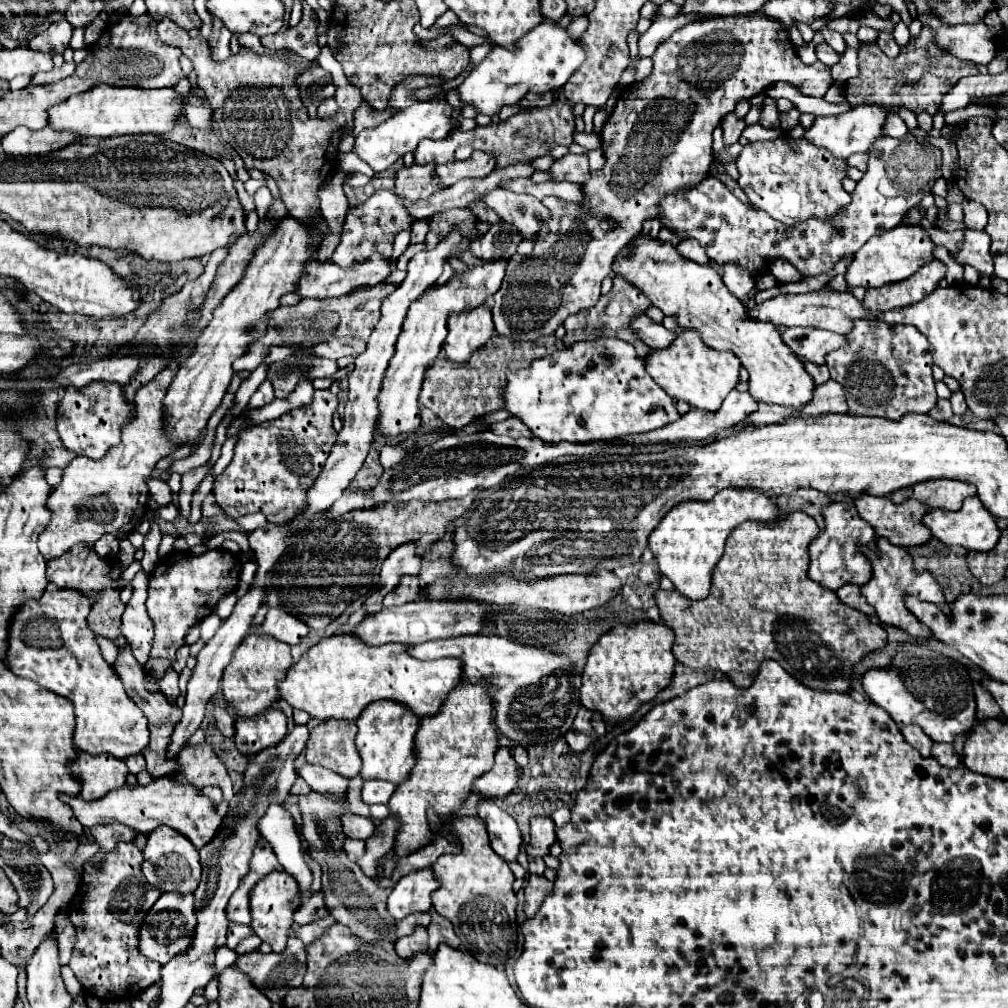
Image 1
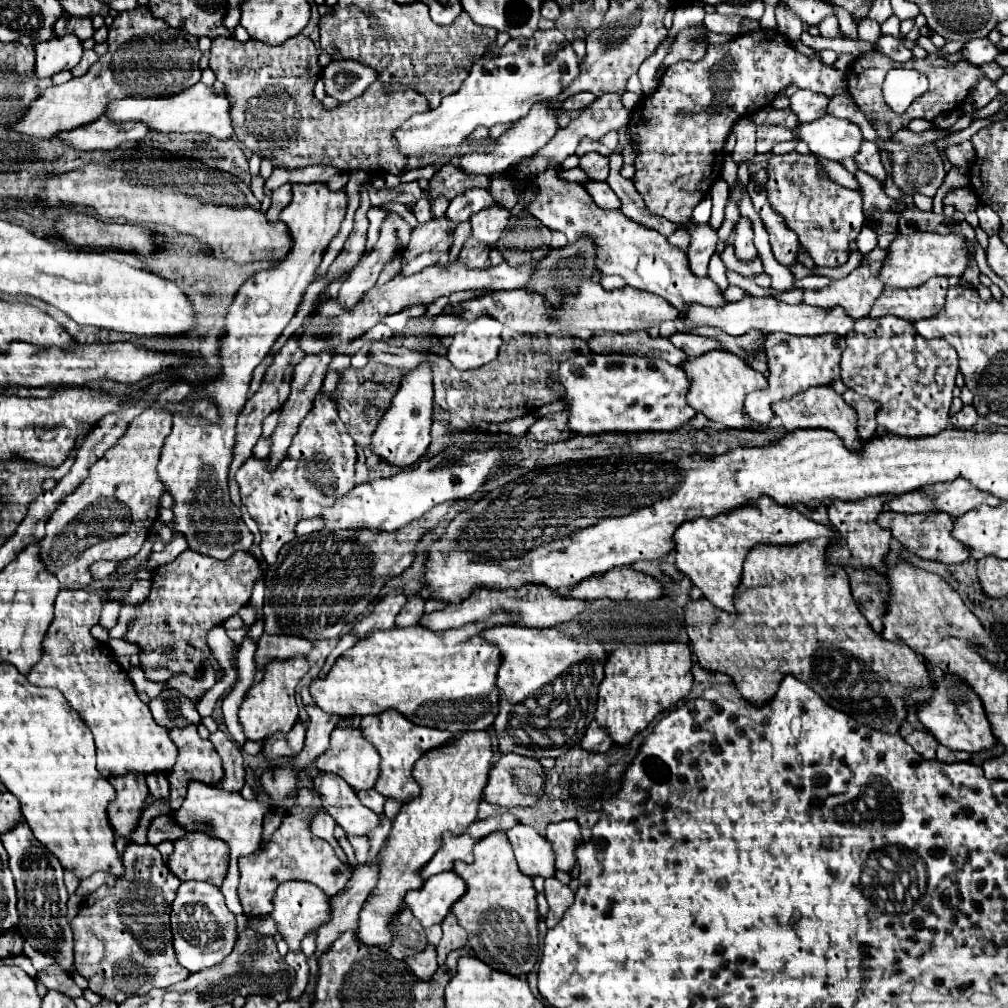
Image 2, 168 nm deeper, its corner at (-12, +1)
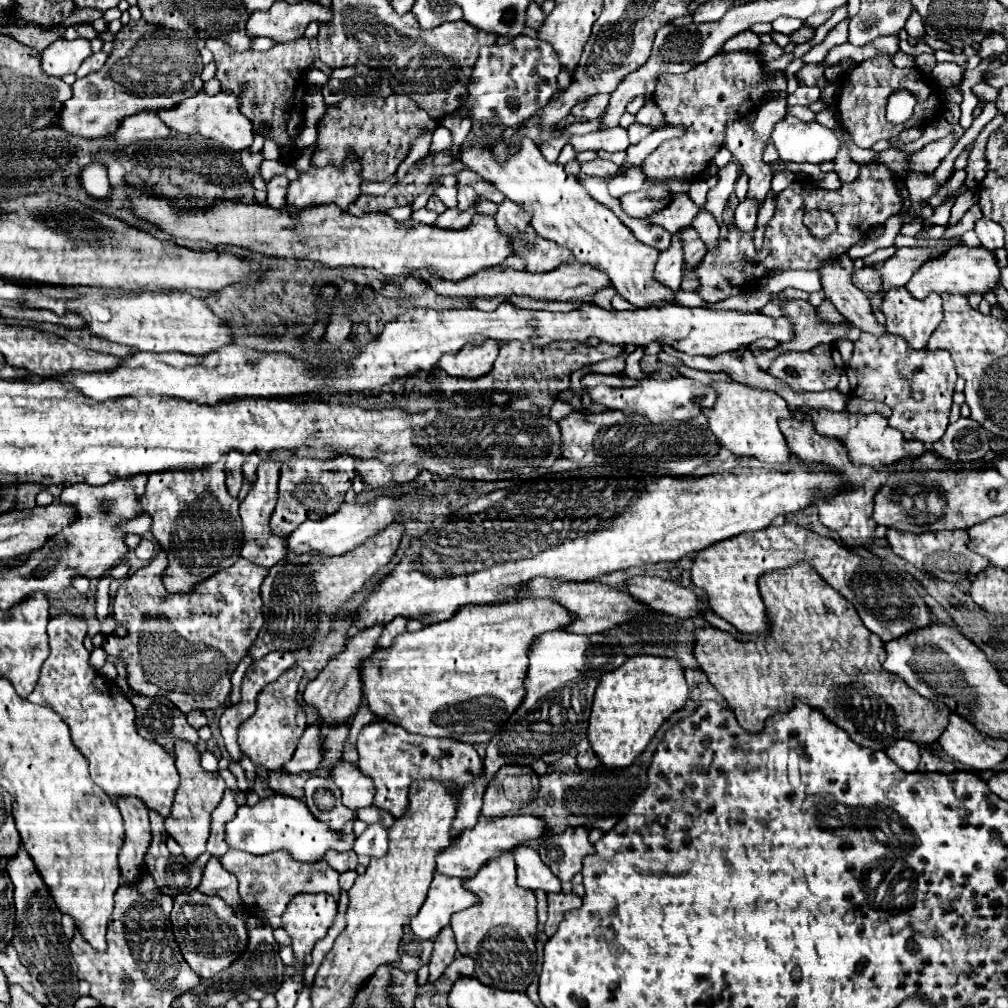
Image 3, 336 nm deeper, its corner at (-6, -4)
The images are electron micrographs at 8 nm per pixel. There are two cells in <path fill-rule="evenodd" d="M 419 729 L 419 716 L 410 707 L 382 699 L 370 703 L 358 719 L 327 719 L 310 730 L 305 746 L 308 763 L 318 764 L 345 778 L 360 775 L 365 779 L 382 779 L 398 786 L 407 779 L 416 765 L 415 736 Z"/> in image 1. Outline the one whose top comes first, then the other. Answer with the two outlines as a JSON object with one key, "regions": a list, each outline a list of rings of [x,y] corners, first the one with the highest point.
{"regions":[[[[382,699],[370,703],[355,722],[355,747],[362,763],[359,774],[362,780],[382,779],[398,786],[407,779],[417,762],[415,736],[419,729],[419,716],[399,701]]],[[[327,719],[309,732],[305,746],[308,763],[321,765],[345,778],[360,774],[362,763],[355,747],[355,720]]]]}

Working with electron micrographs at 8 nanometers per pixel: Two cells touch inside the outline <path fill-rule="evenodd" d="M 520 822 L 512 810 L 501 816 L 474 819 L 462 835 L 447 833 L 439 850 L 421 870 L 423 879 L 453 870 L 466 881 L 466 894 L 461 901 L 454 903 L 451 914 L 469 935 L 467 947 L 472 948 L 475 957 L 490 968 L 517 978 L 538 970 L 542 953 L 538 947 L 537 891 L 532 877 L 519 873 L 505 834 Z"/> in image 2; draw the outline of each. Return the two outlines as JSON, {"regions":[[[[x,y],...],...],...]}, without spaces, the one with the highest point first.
{"regions":[[[[509,810],[501,816],[491,816],[484,820],[474,819],[474,822],[470,823],[470,827],[462,835],[447,833],[439,850],[421,870],[422,878],[429,879],[435,874],[453,870],[459,861],[471,863],[473,848],[478,841],[482,841],[484,837],[489,837],[493,833],[507,832],[520,822],[512,810]]],[[[497,832],[478,841],[473,848],[473,861],[457,862],[453,872],[466,881],[467,889],[461,901],[454,903],[451,914],[468,933],[467,947],[474,950],[475,957],[490,968],[517,978],[538,970],[542,951],[538,947],[537,891],[532,877],[519,873],[508,835]]]]}

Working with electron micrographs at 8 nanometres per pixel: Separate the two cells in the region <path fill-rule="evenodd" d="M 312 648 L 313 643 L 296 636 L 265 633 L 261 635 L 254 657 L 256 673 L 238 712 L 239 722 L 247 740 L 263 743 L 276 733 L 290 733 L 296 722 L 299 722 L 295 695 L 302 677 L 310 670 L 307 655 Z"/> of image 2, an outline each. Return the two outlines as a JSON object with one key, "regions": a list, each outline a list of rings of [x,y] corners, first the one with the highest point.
{"regions":[[[[263,633],[257,642],[254,657],[256,673],[251,687],[263,680],[264,671],[274,661],[289,661],[298,656],[307,657],[313,648],[310,641],[289,635],[268,635]]],[[[305,656],[290,658],[289,661],[274,661],[267,666],[263,680],[247,689],[239,706],[238,718],[247,740],[263,743],[276,733],[286,734],[293,730],[296,722],[299,722],[295,695],[308,670],[310,665]]]]}

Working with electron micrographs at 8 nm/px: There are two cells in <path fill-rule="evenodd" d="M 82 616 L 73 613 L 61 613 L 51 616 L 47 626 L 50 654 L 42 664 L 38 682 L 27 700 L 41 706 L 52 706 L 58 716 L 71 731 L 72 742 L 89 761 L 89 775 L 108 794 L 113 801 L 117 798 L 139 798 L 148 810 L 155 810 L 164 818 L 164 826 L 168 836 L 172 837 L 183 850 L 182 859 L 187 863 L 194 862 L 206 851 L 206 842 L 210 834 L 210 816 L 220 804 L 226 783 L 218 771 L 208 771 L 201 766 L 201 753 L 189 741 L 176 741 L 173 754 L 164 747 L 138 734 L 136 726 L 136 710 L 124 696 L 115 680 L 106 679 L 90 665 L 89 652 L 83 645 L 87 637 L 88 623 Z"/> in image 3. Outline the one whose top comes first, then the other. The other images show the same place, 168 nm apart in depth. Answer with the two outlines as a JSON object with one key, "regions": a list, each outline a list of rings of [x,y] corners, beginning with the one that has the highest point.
{"regions":[[[[73,613],[51,616],[47,626],[50,654],[44,660],[38,682],[27,700],[41,706],[52,706],[58,716],[68,724],[72,742],[81,751],[81,755],[89,761],[89,775],[92,782],[102,788],[109,798],[113,801],[123,797],[139,798],[148,810],[155,810],[161,817],[167,818],[179,787],[175,757],[158,743],[138,734],[136,710],[132,702],[124,696],[115,680],[106,679],[90,665],[91,652],[83,645],[88,631],[86,621],[84,617]]],[[[176,741],[173,756],[175,767],[179,774],[179,787],[167,818],[164,818],[164,826],[168,836],[172,837],[183,850],[182,859],[187,863],[194,862],[199,855],[206,851],[206,842],[210,834],[210,816],[220,804],[226,783],[218,774],[218,771],[208,771],[201,766],[201,753],[199,753],[189,741]]]]}

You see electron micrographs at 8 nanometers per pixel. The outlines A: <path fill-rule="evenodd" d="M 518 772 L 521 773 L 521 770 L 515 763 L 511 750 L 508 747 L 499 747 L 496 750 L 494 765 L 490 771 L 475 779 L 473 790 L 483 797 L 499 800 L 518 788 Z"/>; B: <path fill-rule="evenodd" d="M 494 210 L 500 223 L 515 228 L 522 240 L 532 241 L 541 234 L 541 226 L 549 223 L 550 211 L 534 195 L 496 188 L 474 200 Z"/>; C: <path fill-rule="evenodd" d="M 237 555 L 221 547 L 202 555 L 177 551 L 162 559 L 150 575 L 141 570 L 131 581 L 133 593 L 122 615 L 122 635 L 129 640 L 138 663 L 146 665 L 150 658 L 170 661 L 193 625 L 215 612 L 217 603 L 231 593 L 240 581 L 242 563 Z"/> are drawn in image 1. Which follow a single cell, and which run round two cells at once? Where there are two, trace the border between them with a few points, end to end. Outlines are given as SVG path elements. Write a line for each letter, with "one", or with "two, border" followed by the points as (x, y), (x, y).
A: one
B: one
C: two, border (149, 575), (144, 605), (153, 623), (154, 630), (151, 648), (148, 653), (151, 657)

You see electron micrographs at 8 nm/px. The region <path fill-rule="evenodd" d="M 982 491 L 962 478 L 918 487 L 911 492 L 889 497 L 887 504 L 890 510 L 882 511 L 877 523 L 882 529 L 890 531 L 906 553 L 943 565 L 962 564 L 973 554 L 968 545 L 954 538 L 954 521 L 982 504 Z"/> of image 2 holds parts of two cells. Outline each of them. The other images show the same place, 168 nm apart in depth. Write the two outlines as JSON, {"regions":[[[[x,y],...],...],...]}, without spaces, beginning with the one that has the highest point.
{"regions":[[[[958,478],[891,496],[887,504],[894,513],[946,513],[955,519],[982,504],[982,491],[966,479]]],[[[882,511],[877,519],[882,529],[890,531],[892,537],[902,544],[904,552],[914,554],[923,561],[933,561],[943,565],[962,564],[973,555],[968,545],[954,538],[952,533],[954,521],[955,519],[946,513],[901,514],[892,511]]]]}

